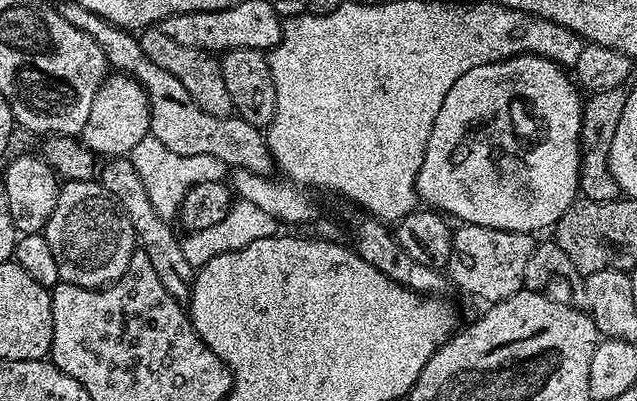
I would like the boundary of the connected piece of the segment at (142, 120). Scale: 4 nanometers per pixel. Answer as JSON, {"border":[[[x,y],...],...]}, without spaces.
{"border":[[[124,74],[106,75],[95,94],[95,100],[91,102],[91,114],[87,114],[87,122],[79,134],[81,143],[94,157],[125,158],[148,135],[149,95],[143,90],[143,86]]]}

